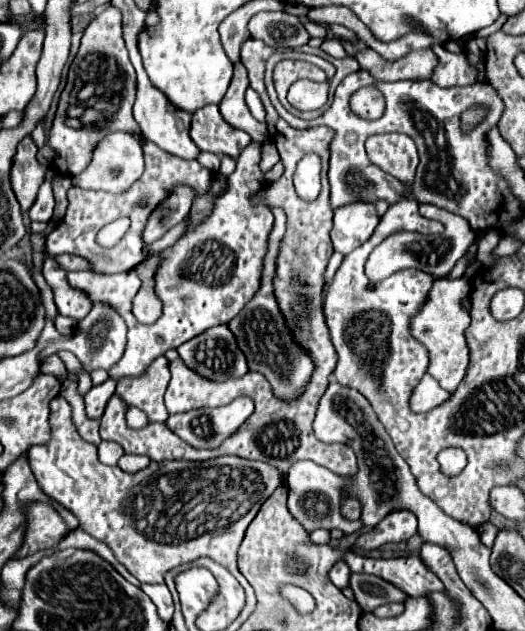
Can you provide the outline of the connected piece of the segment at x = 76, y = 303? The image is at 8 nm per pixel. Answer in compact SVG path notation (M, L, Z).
M55 259L45 261L43 277L55 295L55 303L57 303L57 309L61 315L73 319L83 319L91 311L93 305L91 305L89 295L85 295L83 291L77 291L69 285L67 275L63 275L63 271Z

